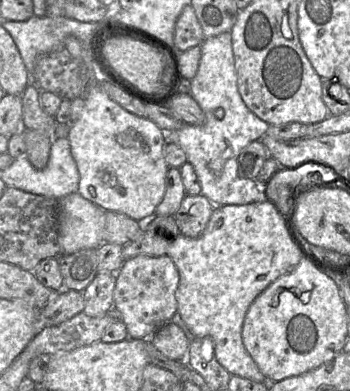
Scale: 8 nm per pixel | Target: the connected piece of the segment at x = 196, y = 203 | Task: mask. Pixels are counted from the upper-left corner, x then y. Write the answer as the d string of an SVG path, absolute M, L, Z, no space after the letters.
M186 194L174 215L180 233L189 238L199 237L204 232L213 210L212 202L204 195Z

